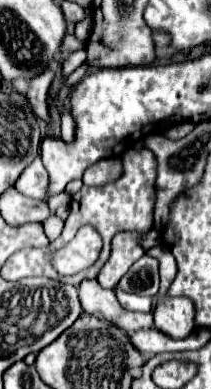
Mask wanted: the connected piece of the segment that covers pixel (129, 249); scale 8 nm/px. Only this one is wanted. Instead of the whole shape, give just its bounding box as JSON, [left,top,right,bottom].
[97,233,145,289]

